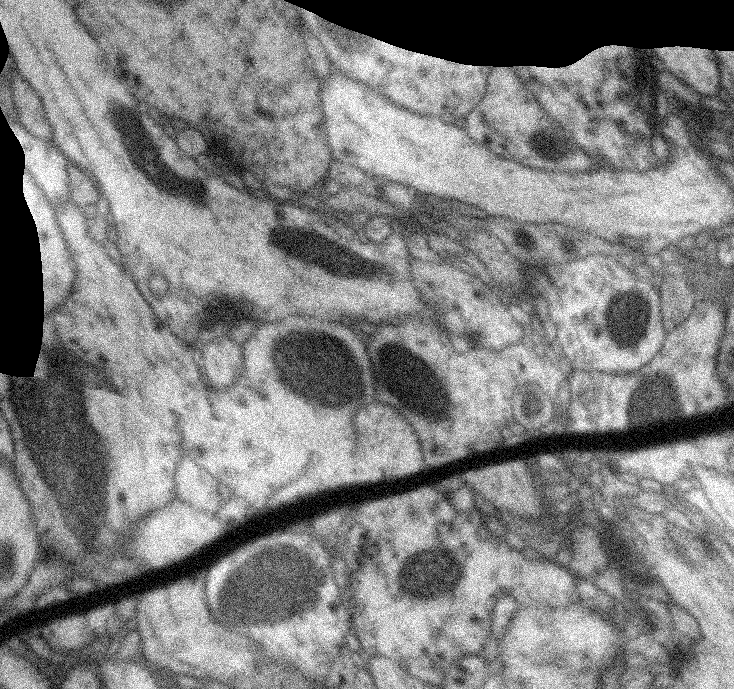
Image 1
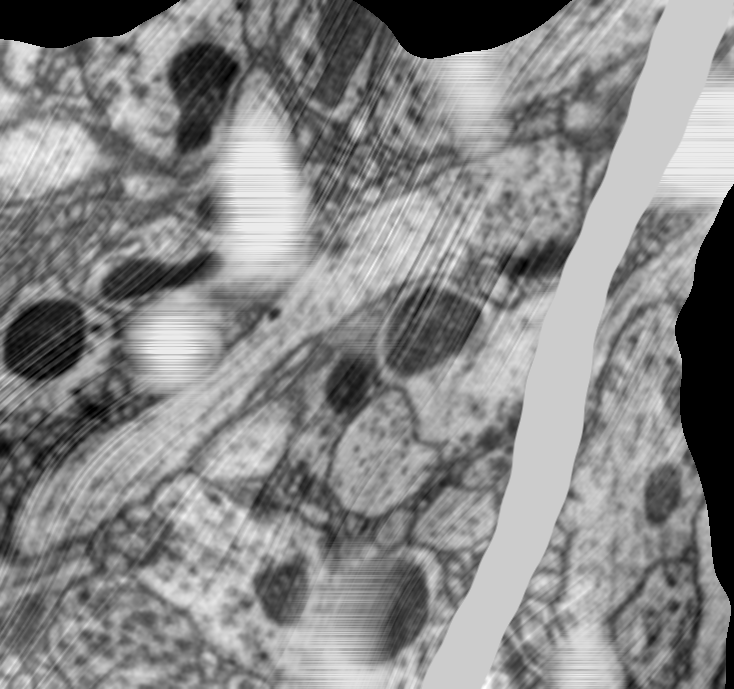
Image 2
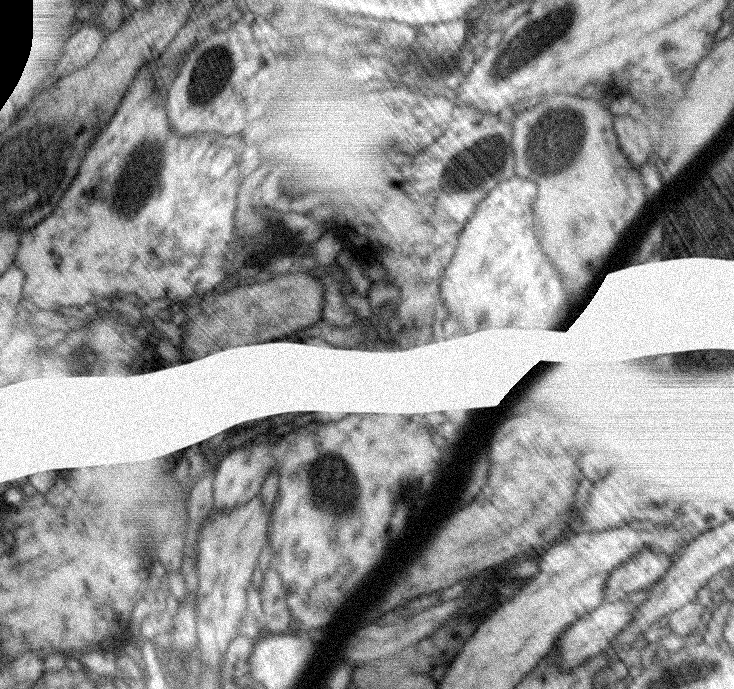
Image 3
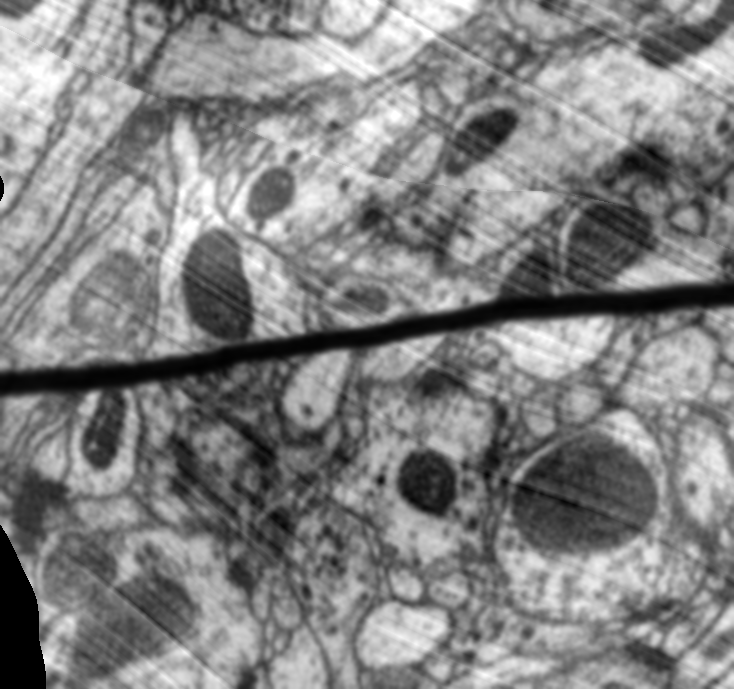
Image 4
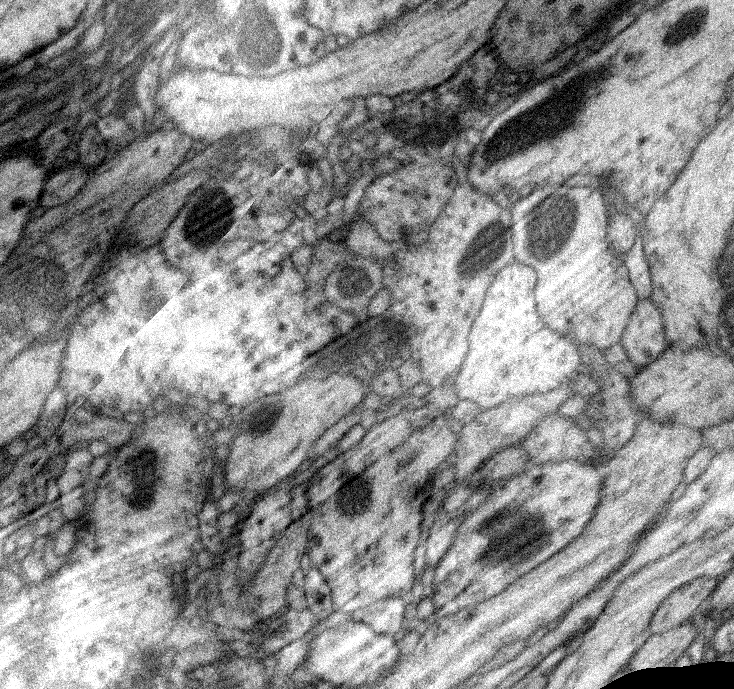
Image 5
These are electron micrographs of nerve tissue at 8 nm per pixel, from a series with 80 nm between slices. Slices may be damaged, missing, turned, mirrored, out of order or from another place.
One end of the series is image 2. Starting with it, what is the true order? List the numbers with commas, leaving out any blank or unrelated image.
2, 4, 1, 3, 5

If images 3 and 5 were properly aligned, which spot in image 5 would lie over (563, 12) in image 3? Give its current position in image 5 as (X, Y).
(549, 108)

